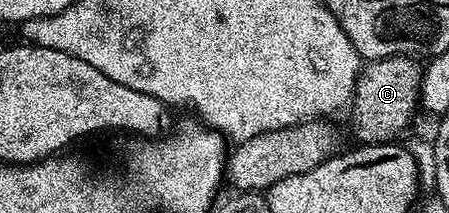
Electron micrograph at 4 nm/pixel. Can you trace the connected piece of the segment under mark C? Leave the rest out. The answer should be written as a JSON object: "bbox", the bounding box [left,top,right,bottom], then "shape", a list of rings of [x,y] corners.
{"bbox":[350,56,424,144],"shape":[[[391,56],[365,63],[356,79],[350,113],[352,128],[360,144],[387,144],[412,120],[420,108],[420,83],[424,69],[419,59],[411,56]]]}

